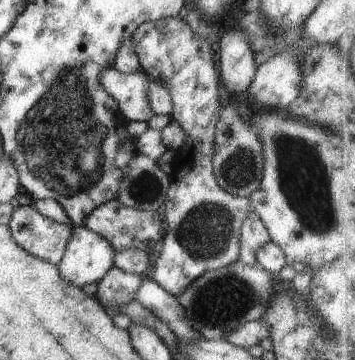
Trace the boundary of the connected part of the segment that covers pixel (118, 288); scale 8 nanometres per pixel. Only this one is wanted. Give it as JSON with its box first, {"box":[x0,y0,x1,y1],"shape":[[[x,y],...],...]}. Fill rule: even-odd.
{"box":[96,267,142,308],"shape":[[[112,267],[98,281],[96,300],[105,306],[118,308],[135,300],[135,296],[142,284],[142,277],[124,272],[118,267]]]}

